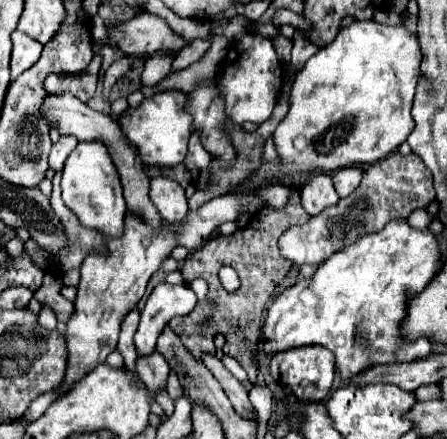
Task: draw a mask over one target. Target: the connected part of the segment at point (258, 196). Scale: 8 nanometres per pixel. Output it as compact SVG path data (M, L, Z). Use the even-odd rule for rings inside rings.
M272 187L264 191L250 191L246 197L238 195L222 195L202 205L198 211L188 211L188 217L182 223L168 225L164 223L162 231L156 233L154 229L148 229L140 221L140 217L128 213L126 217L126 229L124 237L120 241L108 241L108 247L112 249L112 257L86 257L82 263L82 277L78 285L78 297L74 301L74 313L70 315L66 323L66 351L68 351L68 367L66 375L58 387L58 399L64 397L86 373L90 373L98 363L104 363L106 357L116 349L118 335L120 335L120 323L124 315L138 305L146 291L148 279L158 271L162 261L170 255L170 251L176 245L184 245L190 251L202 245L206 237L214 233L214 229L220 223L234 221L240 211L252 211L266 203L272 207L284 205L288 199L286 187Z

